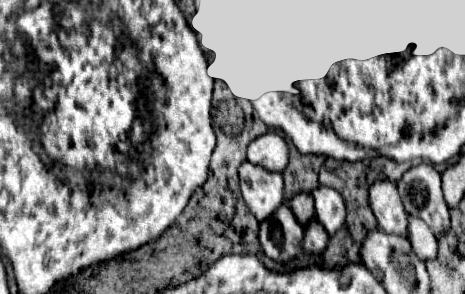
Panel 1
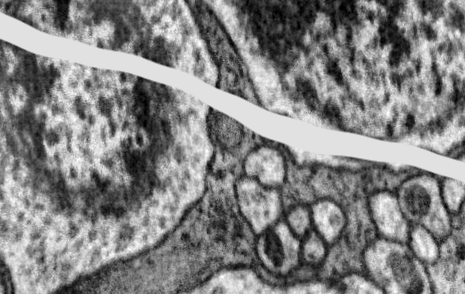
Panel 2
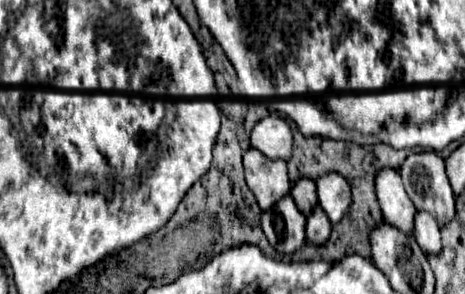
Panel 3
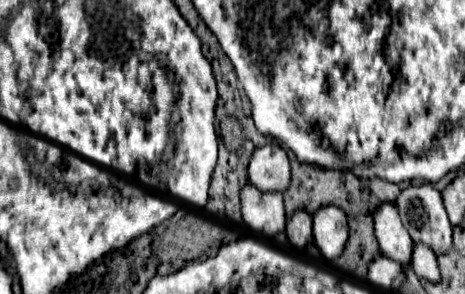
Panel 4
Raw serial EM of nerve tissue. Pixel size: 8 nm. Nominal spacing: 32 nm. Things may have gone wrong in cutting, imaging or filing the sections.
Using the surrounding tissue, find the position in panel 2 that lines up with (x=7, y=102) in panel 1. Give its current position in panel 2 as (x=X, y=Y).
(x=5, y=107)

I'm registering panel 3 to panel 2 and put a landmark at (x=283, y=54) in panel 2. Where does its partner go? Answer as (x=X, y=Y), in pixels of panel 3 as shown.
(x=280, y=77)

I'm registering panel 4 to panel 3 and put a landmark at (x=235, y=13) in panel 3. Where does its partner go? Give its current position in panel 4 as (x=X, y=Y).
(x=231, y=12)

